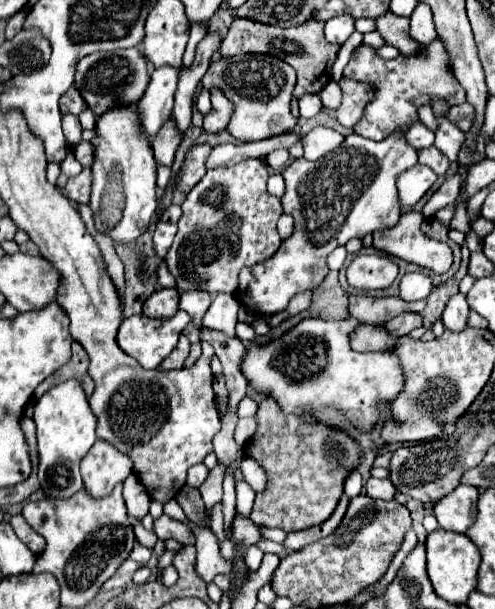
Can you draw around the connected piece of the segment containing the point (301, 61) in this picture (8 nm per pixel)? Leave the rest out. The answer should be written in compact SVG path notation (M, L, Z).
M235 18L227 36L223 38L221 56L259 52L259 54L271 54L271 56L281 58L287 64L291 64L297 72L297 86L295 86L293 100L291 100L291 112L295 118L299 118L297 100L307 92L317 94L323 90L323 86L331 80L331 66L333 66L337 52L341 48L339 44L327 44L327 40L323 36L323 26L325 26L323 22L309 20L309 22L295 26L295 28L279 28L279 26L267 26L261 22L253 22L247 18Z

